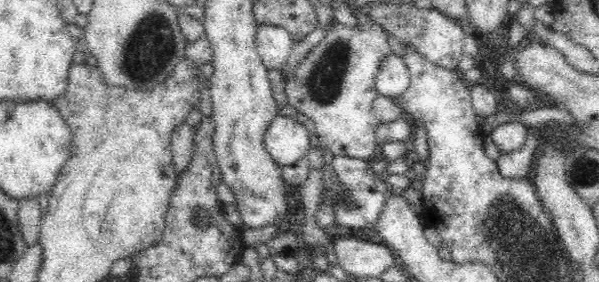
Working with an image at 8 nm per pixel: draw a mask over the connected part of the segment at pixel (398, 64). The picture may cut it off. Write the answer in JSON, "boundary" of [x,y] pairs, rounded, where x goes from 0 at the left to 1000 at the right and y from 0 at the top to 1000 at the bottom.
{"boundary":[[[651,184],[631,241],[628,277],[629,333],[663,351],[668,333],[681,316],[686,284],[684,262],[681,238],[676,234],[668,199]]]}

